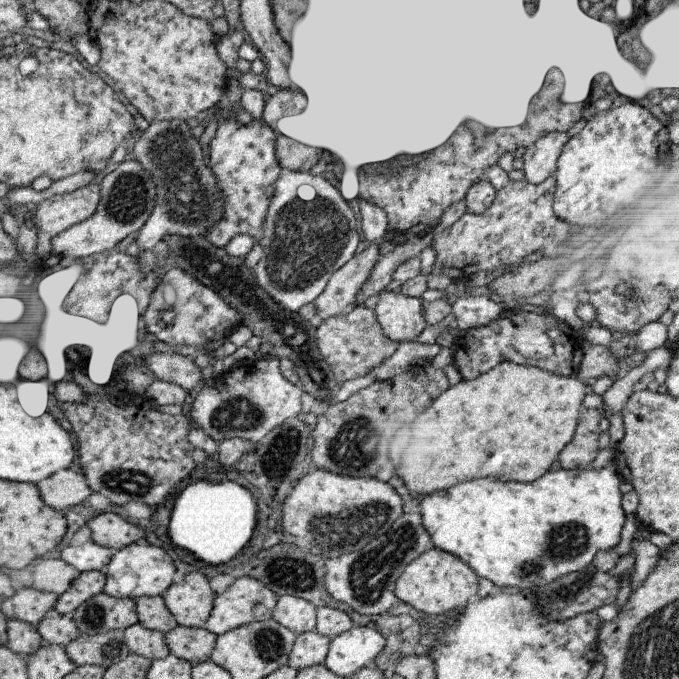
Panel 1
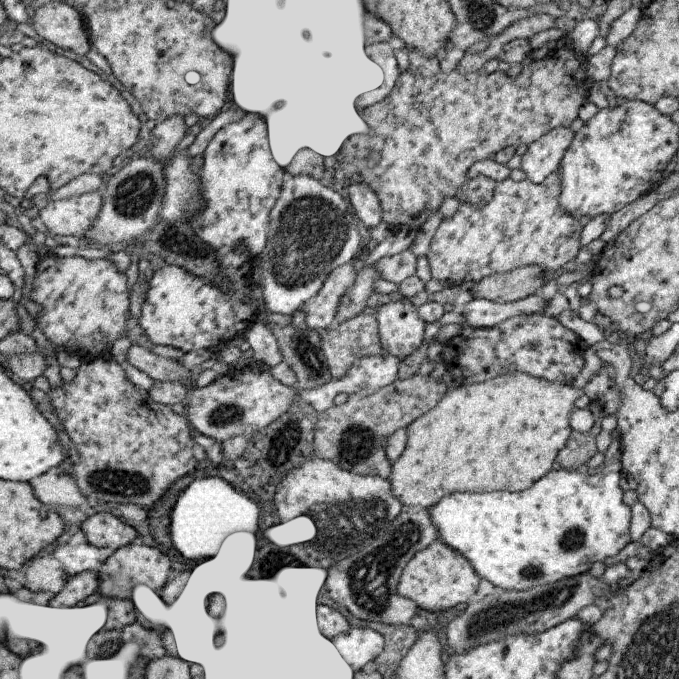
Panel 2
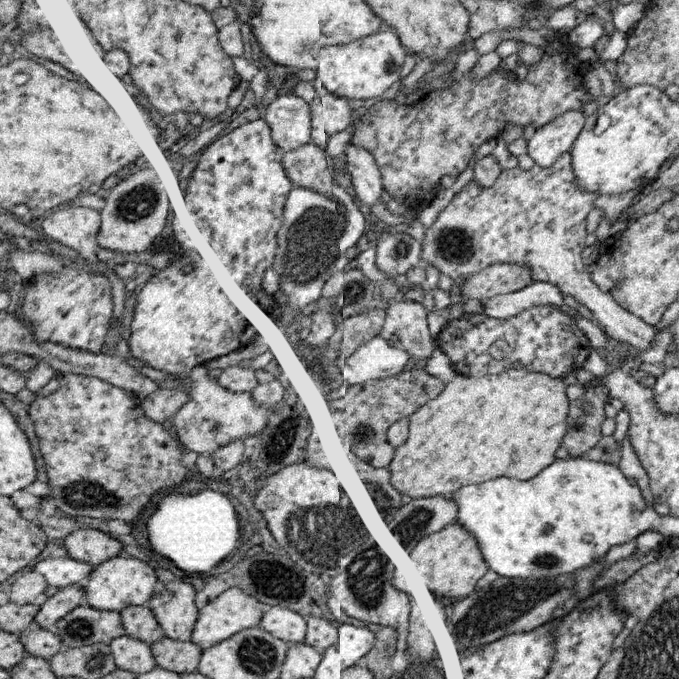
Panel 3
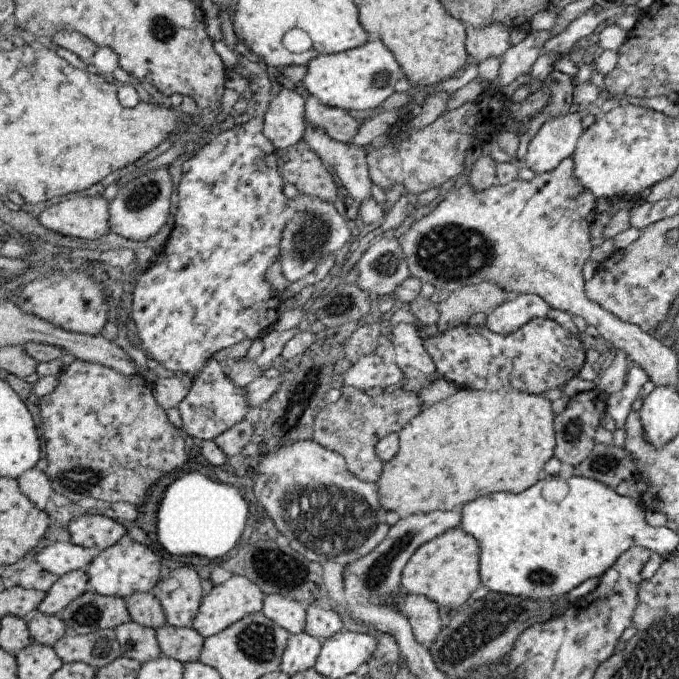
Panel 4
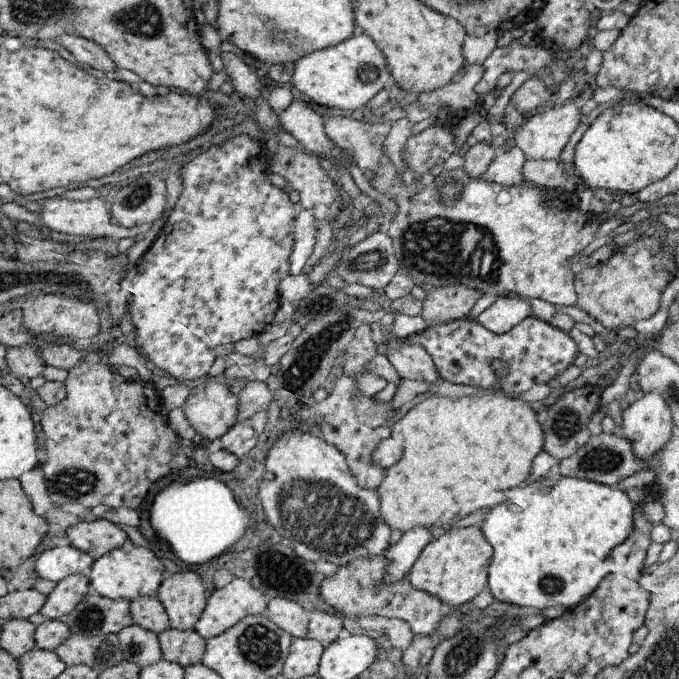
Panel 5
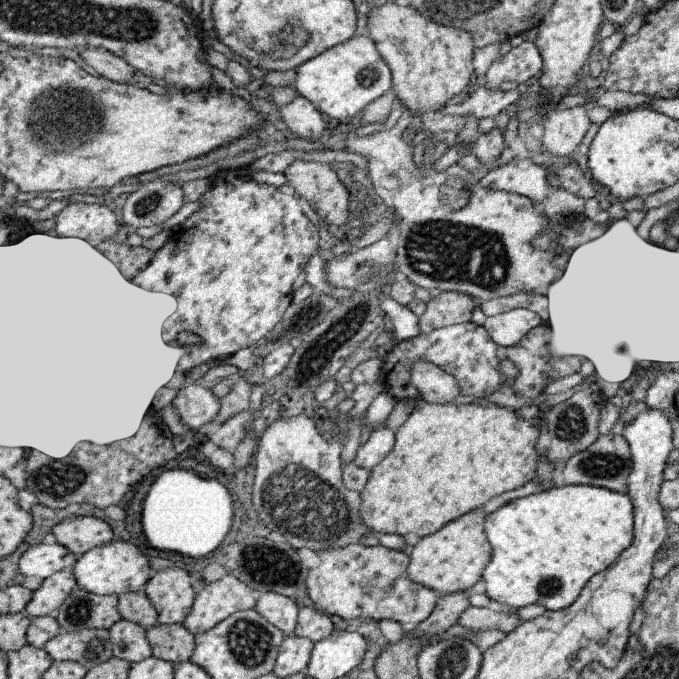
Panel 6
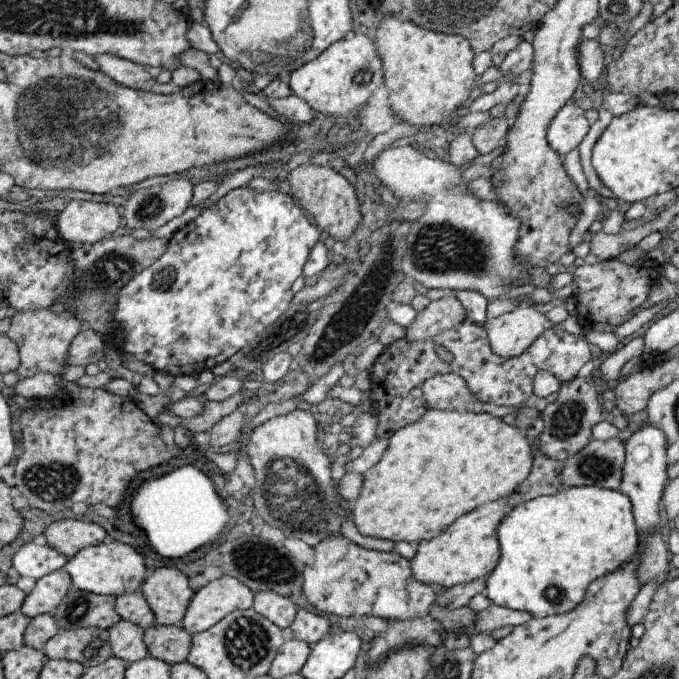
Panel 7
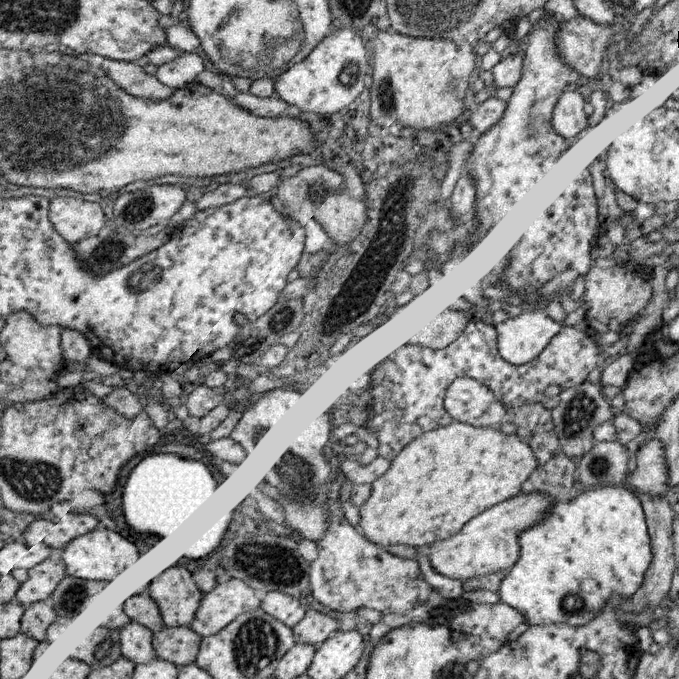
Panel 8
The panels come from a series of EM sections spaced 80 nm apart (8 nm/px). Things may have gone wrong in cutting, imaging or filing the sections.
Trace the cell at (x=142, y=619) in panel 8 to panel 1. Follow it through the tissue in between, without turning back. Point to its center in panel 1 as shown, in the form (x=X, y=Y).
(x=154, y=613)

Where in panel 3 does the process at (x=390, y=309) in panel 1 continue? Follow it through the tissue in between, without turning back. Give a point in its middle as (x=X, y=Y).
(x=405, y=324)

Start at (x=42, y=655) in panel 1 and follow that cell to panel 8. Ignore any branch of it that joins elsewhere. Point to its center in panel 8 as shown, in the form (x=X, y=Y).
(x=17, y=654)

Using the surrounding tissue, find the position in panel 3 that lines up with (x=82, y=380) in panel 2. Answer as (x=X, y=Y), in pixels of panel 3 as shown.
(x=70, y=395)

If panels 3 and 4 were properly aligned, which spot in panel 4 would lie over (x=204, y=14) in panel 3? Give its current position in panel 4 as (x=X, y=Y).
(x=198, y=9)

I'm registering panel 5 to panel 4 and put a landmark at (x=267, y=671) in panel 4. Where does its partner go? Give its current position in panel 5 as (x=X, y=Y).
(x=274, y=675)

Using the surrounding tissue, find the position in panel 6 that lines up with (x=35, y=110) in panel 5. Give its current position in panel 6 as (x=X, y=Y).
(x=42, y=114)

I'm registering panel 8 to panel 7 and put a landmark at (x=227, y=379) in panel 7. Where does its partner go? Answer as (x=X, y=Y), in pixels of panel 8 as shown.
(x=225, y=366)

